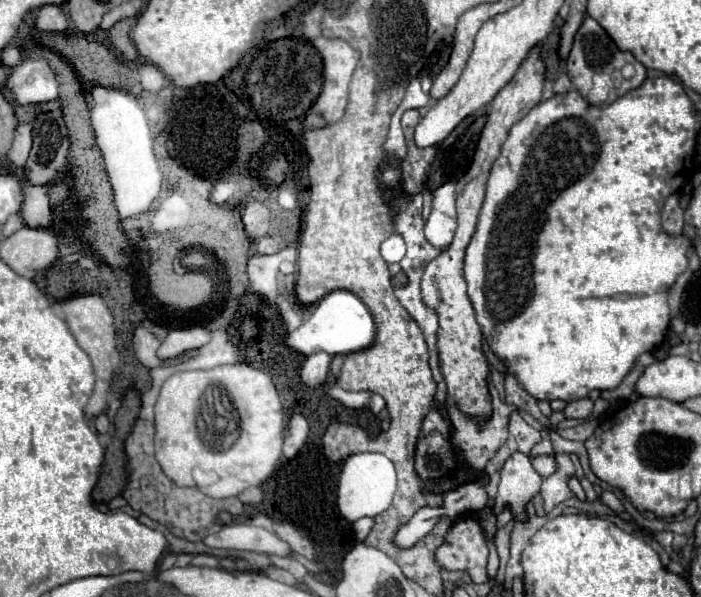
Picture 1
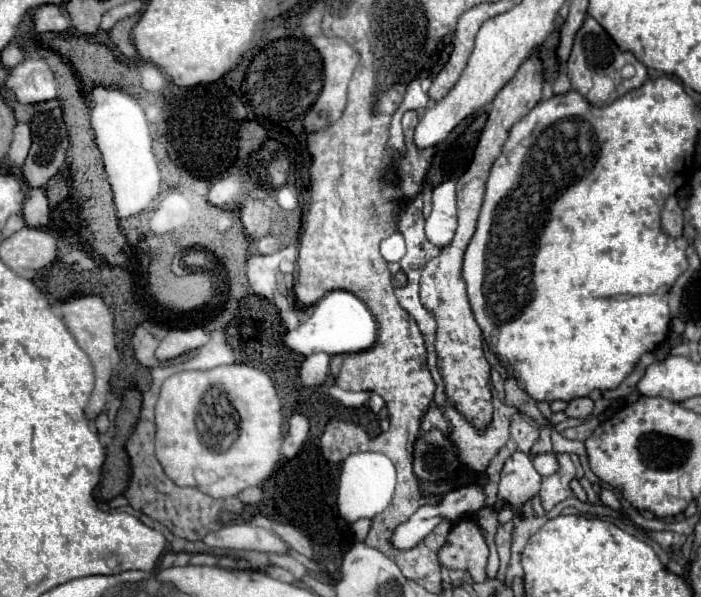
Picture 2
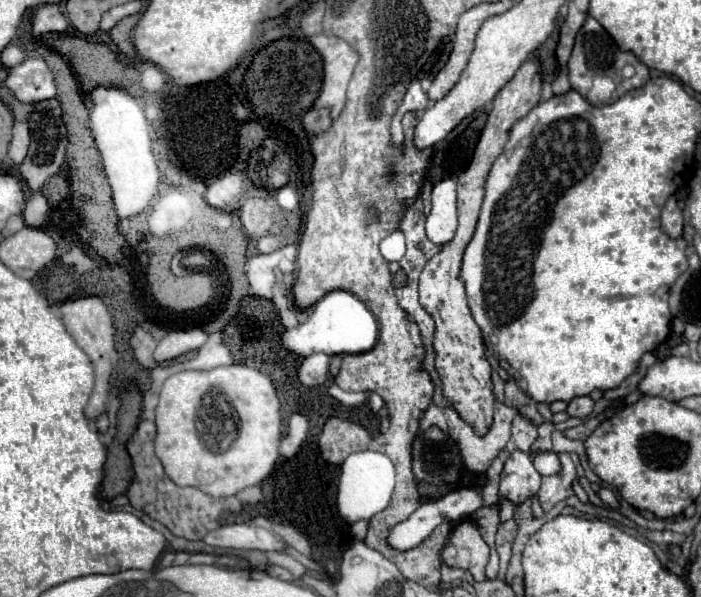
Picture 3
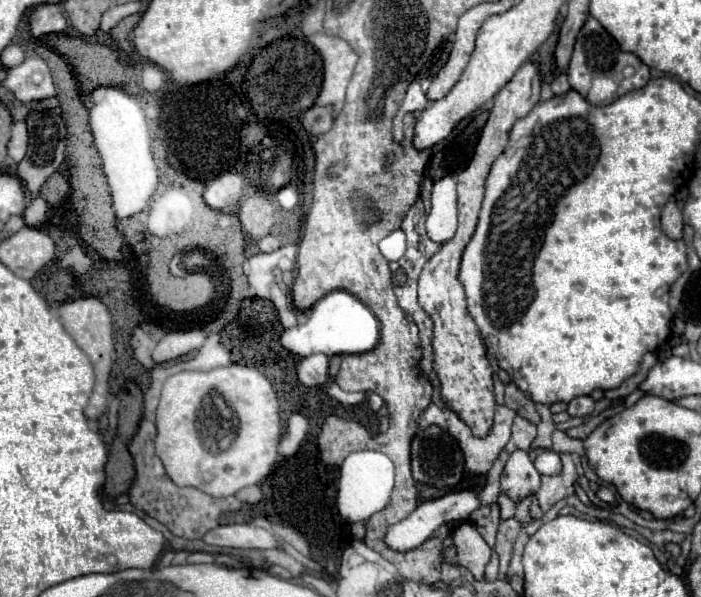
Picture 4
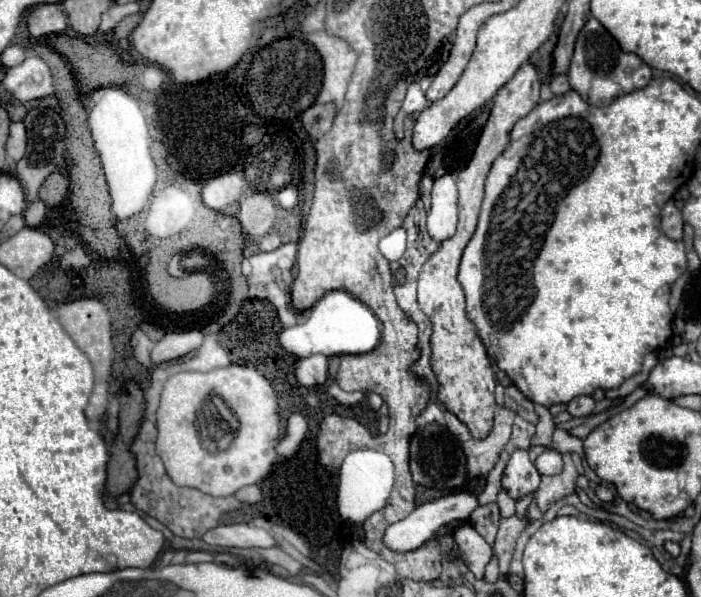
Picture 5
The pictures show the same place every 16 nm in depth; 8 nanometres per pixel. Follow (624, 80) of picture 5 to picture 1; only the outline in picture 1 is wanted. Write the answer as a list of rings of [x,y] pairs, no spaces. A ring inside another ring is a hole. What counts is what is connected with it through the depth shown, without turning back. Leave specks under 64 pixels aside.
[[[586,16],[586,20],[584,20],[582,26],[580,26],[580,30],[576,32],[574,46],[572,46],[570,58],[568,58],[568,62],[566,62],[566,68],[568,68],[568,76],[570,76],[572,86],[574,86],[578,92],[584,92],[582,96],[586,96],[588,90],[592,88],[592,76],[594,76],[596,72],[608,74],[608,76],[616,82],[618,94],[626,94],[628,90],[638,88],[638,86],[646,80],[646,68],[644,68],[630,52],[622,52],[622,50],[614,44],[614,40],[606,34],[606,30],[604,30],[594,18],[590,18],[590,16]],[[626,64],[632,64],[632,66],[636,68],[636,76],[630,78],[630,80],[624,80],[624,78],[620,76],[620,70],[622,70],[622,66],[626,66]]]

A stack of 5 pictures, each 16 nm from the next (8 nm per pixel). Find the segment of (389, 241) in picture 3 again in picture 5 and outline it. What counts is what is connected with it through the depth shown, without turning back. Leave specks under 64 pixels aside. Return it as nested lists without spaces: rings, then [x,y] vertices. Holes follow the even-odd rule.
[[[398,226],[396,230],[392,230],[380,240],[380,252],[388,260],[400,260],[404,254],[404,248],[406,248],[406,228],[404,226]]]

